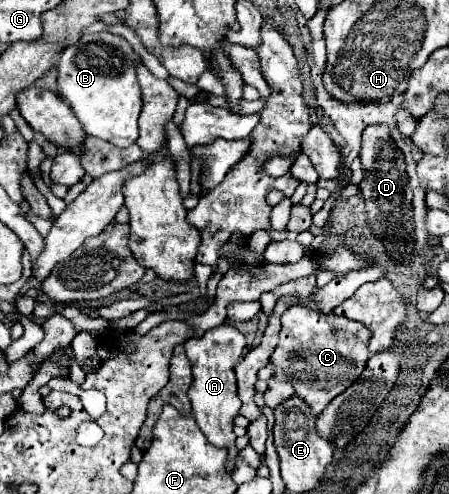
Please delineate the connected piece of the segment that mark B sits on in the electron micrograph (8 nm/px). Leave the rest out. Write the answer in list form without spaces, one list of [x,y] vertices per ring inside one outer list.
[[[112,33],[82,35],[74,45],[60,53],[58,91],[72,107],[88,135],[110,141],[116,147],[128,147],[138,139],[138,115],[142,109],[142,91],[136,77],[136,65],[142,63],[132,45]]]

